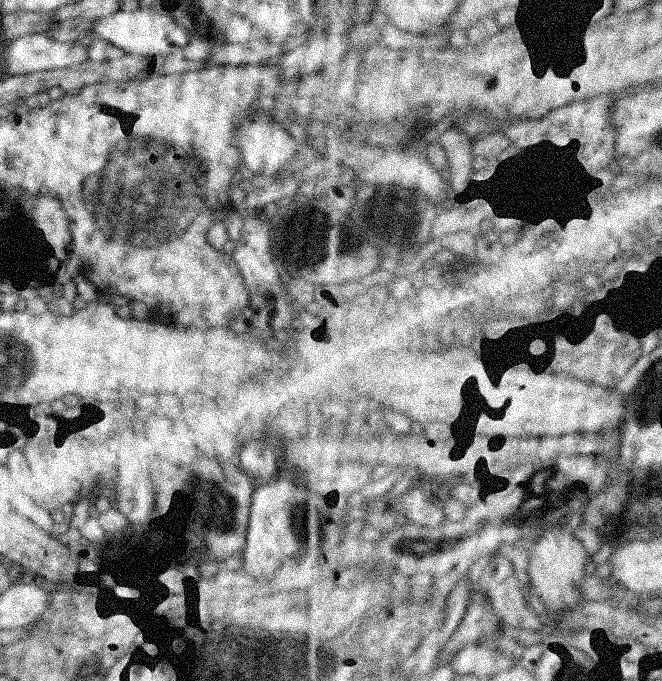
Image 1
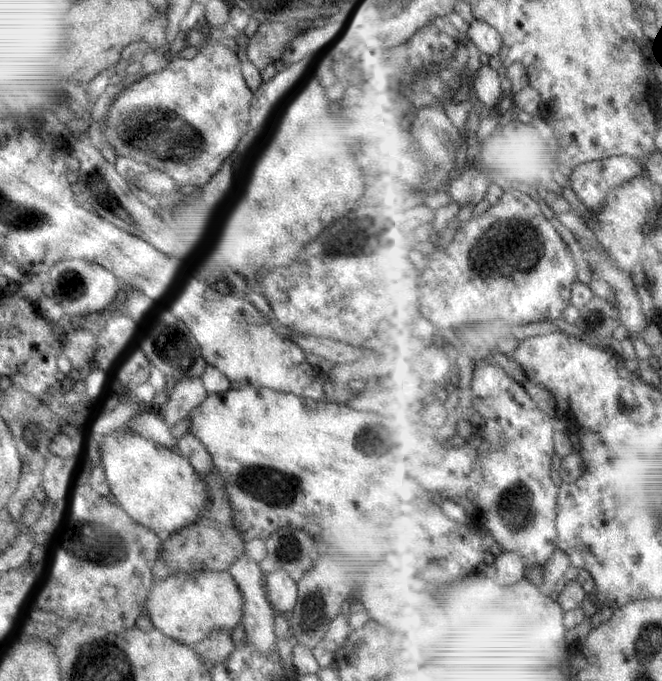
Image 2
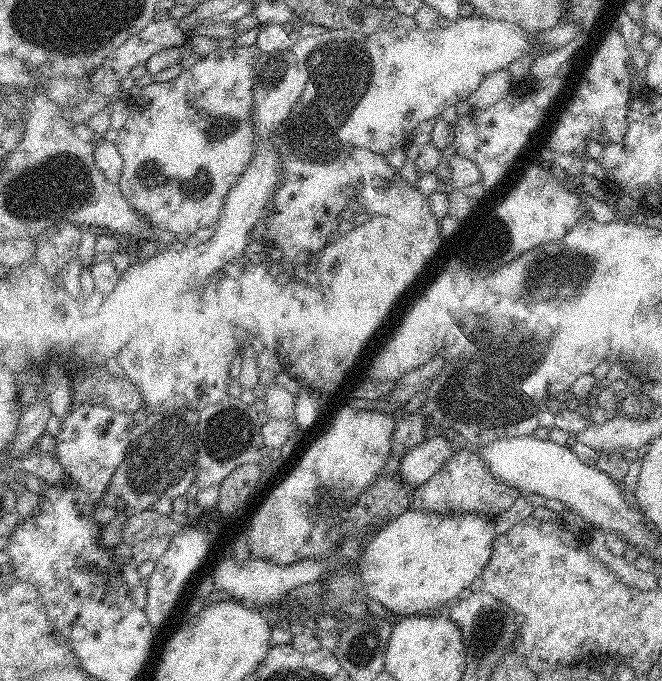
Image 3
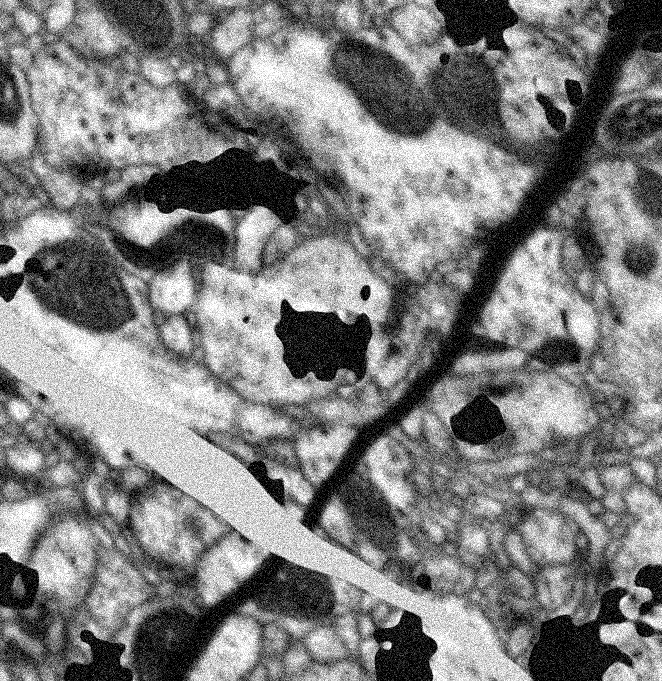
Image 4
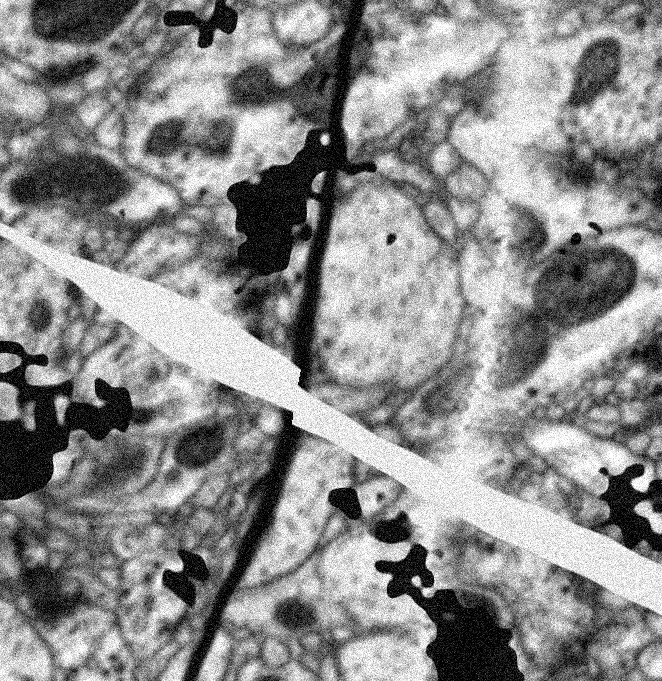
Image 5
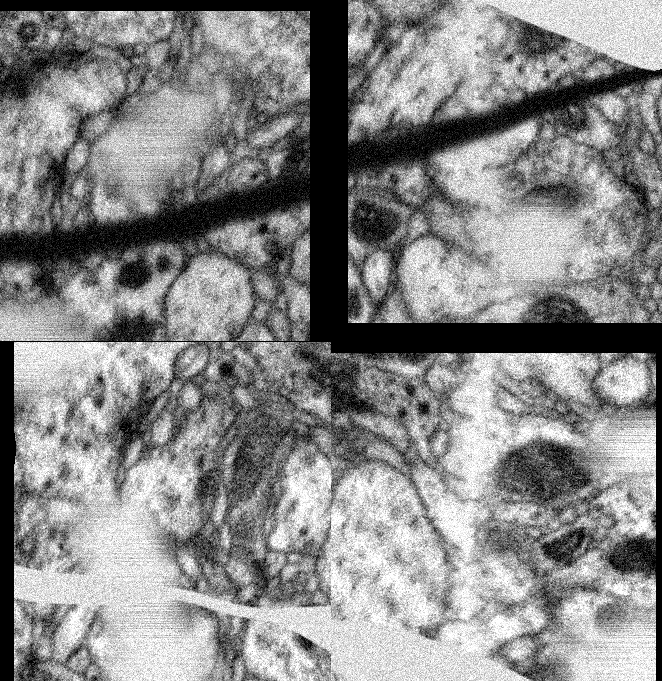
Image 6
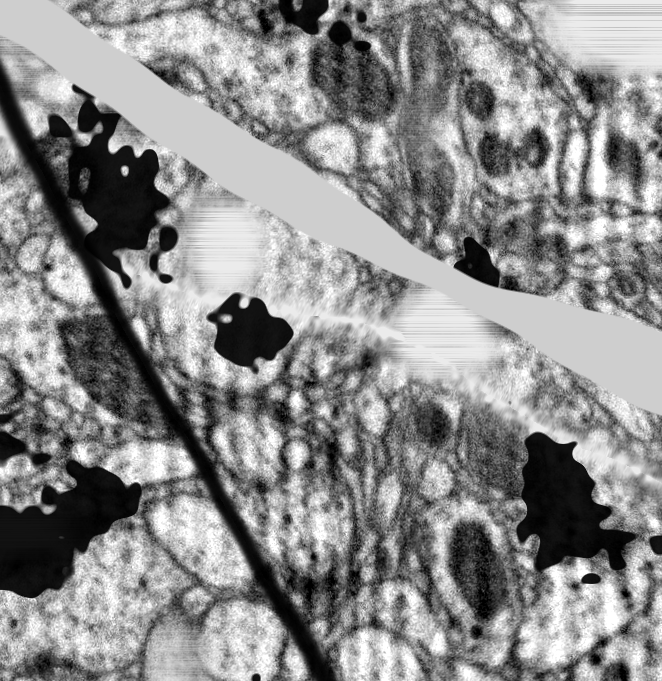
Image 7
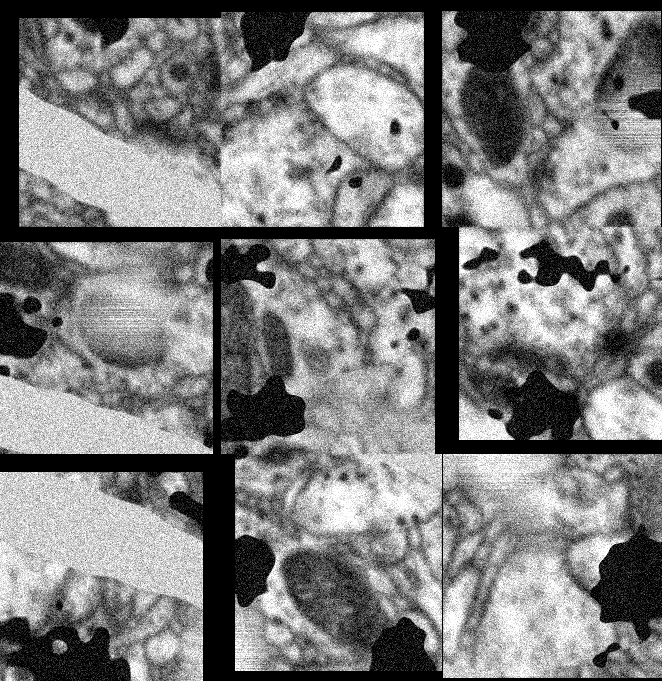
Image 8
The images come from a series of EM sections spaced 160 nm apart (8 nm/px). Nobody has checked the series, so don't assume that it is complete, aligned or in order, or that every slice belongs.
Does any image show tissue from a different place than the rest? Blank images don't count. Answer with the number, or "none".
1

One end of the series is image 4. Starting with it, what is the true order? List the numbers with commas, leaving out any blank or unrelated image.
4, 5, 3, 7, 8, 6, 2

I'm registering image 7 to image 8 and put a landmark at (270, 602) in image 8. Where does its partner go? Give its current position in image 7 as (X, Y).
(53, 371)

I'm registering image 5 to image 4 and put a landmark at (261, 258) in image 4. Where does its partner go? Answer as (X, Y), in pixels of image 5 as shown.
(443, 237)

